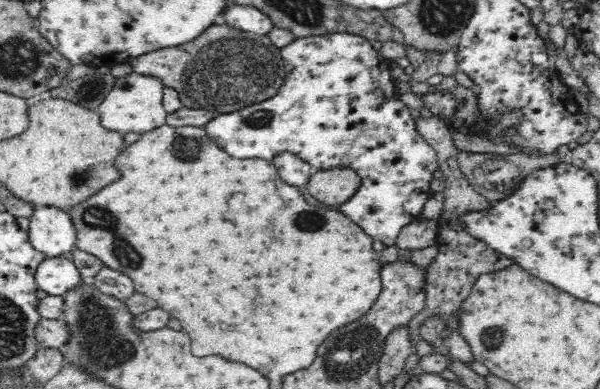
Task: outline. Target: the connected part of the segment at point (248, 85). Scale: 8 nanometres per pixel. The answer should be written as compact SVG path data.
M222 21L207 28L194 40L174 48L148 52L148 54L130 60L130 65L134 72L156 77L164 83L164 86L176 89L183 108L206 109L214 114L234 112L272 98L279 91L279 86L287 75L281 49L277 48L268 35L246 32Z

